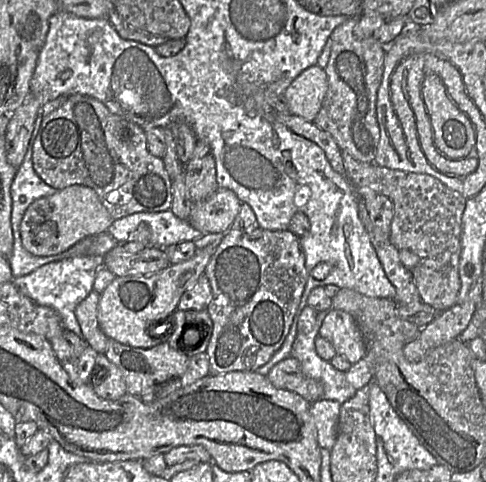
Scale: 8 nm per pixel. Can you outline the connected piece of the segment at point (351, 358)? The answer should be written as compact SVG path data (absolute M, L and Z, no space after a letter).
M342 310L328 311L318 336L330 341L337 355L345 357L351 365L366 354L366 346L357 323L350 314Z

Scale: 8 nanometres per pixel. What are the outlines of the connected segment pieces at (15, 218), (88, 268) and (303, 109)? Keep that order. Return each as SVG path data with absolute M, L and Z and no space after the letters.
M39 114L35 124L28 149L25 153L24 159L17 169L17 173L11 184L11 198L12 198L12 211L11 211L11 227L13 231L13 251L16 249L15 233L20 232L20 224L26 209L34 201L50 196L57 190L47 185L34 171L32 162L32 150L35 138L39 131L42 116Z
M101 256L72 257L40 266L27 275L14 278L13 283L21 293L36 303L54 309L60 315L63 327L83 338L75 309L93 290L96 273L102 265Z
M311 66L301 72L283 93L289 112L307 121L318 114L328 90L326 72L319 66Z

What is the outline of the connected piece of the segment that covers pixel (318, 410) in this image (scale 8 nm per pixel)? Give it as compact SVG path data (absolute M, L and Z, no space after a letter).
M319 399L310 406L310 414L317 429L320 448L331 450L335 444L341 404Z

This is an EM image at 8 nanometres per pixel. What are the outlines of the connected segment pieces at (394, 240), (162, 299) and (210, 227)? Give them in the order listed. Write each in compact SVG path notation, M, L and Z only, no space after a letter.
M344 151L342 160L345 176L354 187L369 188L391 200L390 242L398 250L408 249L419 257L411 273L421 302L438 312L455 305L461 286L459 260L466 199L430 175L390 169L374 162L360 162Z
M212 243L198 250L189 260L170 264L165 269L150 275L129 275L115 277L115 279L104 289L100 295L97 309L97 319L101 330L109 338L122 344L135 348L151 348L164 341L169 333L168 330L160 335L161 332L172 324L172 315L177 310L182 294L188 290L197 279L204 274L205 268L214 254L218 243Z
M218 187L206 200L192 203L187 221L204 234L226 233L231 229L241 204L232 190Z

